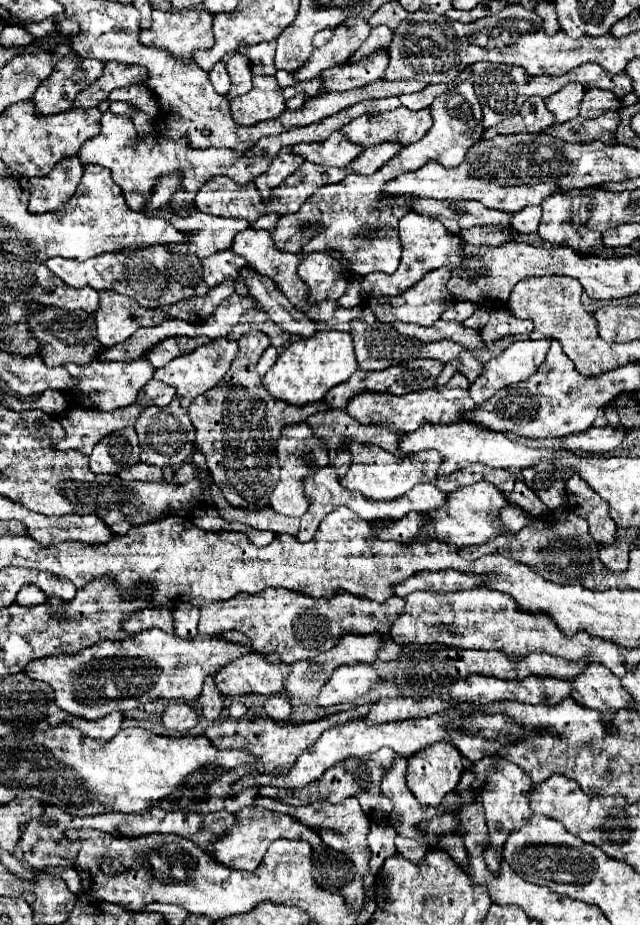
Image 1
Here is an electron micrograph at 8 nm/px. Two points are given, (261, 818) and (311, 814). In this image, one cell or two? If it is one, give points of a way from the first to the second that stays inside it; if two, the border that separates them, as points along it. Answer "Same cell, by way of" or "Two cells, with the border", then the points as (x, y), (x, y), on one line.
Two cells, with the border (262, 807), (274, 811), (274, 813), (283, 813), (300, 820), (300, 823), (303, 823), (306, 827), (313, 828), (314, 831), (320, 834), (323, 844)

